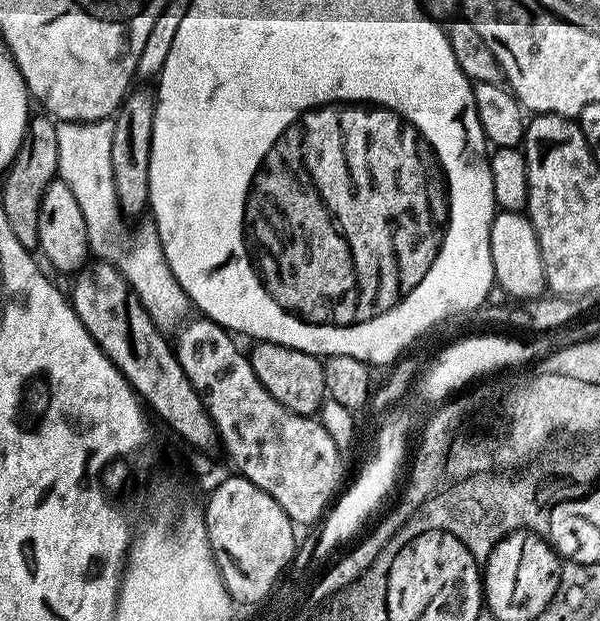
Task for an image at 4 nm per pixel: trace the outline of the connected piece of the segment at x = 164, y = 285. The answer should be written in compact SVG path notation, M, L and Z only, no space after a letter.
M63 122L56 125L58 137L58 173L72 188L76 196L76 204L80 204L80 212L84 212L86 235L90 238L90 250L101 261L115 266L126 277L131 291L137 301L150 313L154 323L159 328L167 328L177 318L182 317L186 309L191 309L192 303L186 297L184 288L174 278L172 268L166 263L166 253L162 250L162 242L157 233L150 232L147 238L142 238L131 250L122 248L117 238L116 220L120 218L116 184L112 176L112 136L114 122Z

